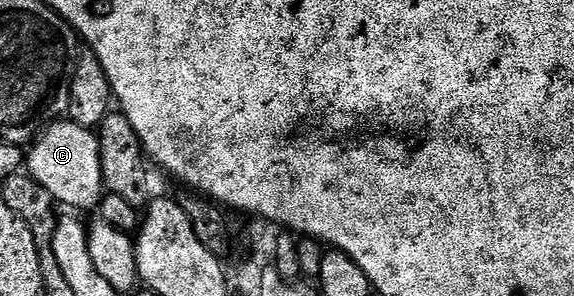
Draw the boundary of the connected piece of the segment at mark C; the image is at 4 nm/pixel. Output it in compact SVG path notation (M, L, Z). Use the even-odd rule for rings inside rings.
M71 119L54 121L32 142L27 153L27 169L53 196L54 202L70 205L70 210L96 210L103 196L101 143L92 129L84 129Z

